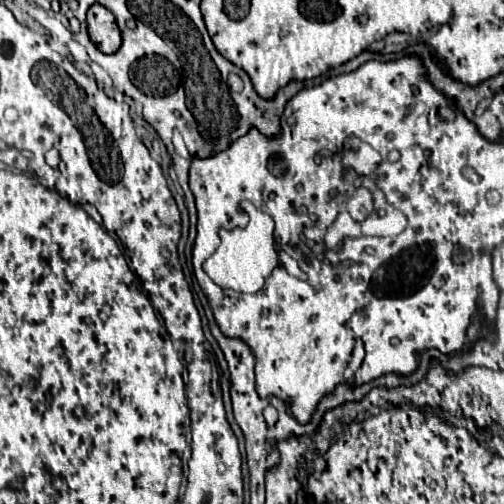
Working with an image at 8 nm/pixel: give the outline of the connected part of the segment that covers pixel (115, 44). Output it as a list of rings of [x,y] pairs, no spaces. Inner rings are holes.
[[[93,4],[87,12],[87,28],[91,42],[105,54],[117,52],[121,46],[121,32],[117,28],[115,16],[101,4]]]

